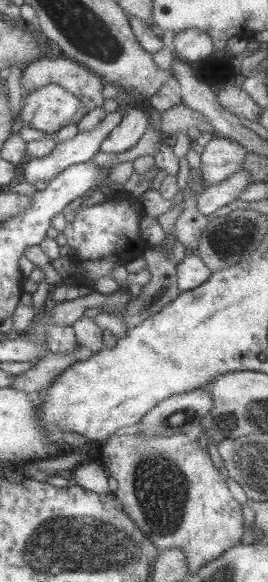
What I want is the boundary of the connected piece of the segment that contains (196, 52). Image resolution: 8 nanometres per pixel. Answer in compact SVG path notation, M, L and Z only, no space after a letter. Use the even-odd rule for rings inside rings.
M187 29L183 33L175 33L172 48L176 57L192 63L209 57L215 45L208 33L199 29Z

